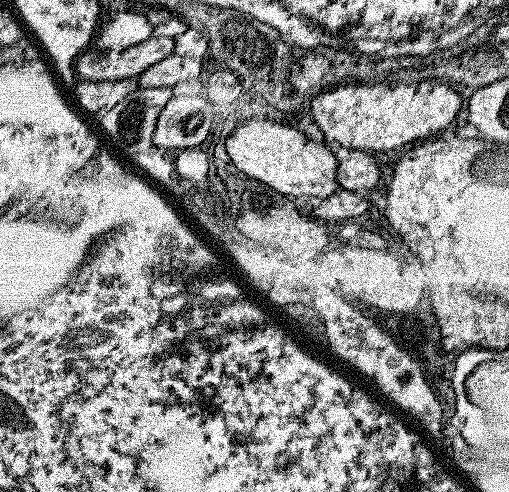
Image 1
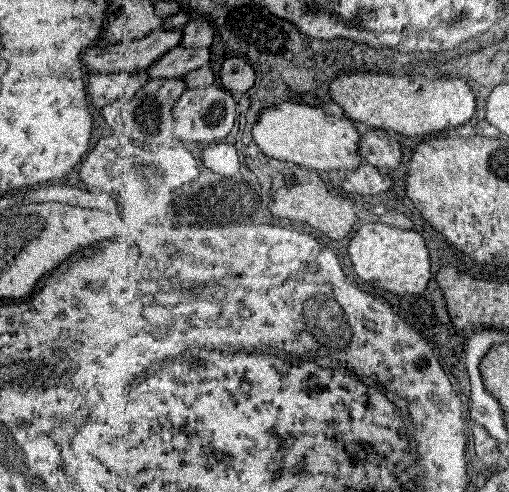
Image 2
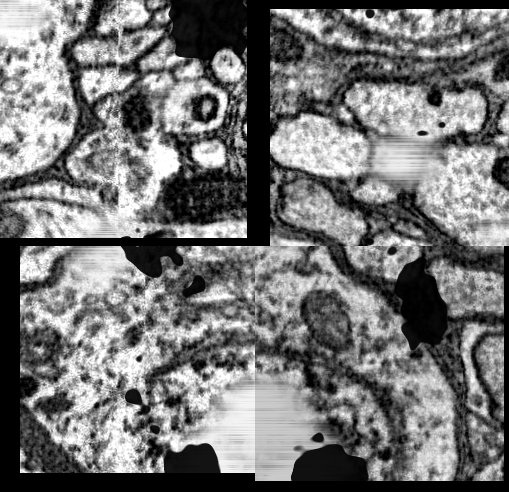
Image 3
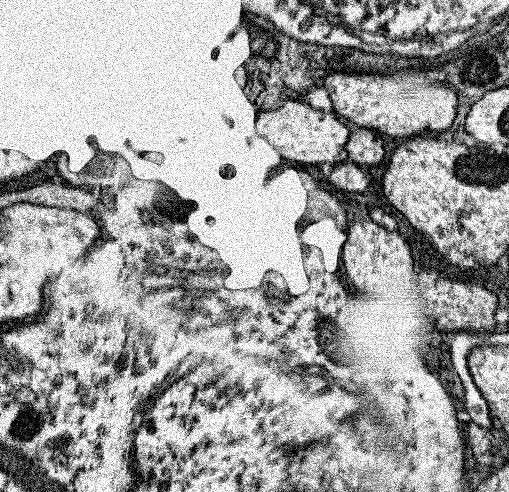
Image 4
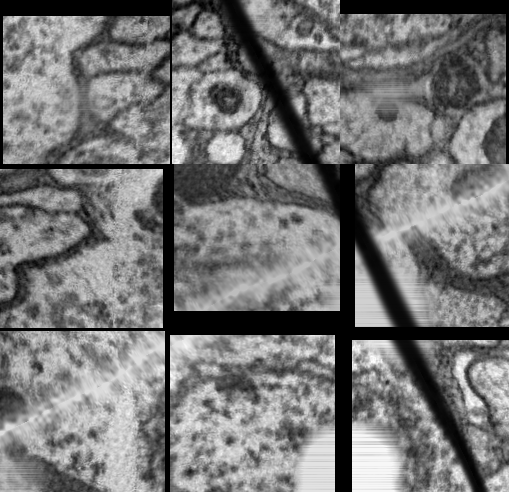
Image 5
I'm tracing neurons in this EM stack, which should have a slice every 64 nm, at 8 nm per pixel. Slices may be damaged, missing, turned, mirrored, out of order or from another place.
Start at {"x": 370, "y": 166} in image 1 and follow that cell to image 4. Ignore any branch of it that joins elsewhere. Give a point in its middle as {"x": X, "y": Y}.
{"x": 367, "y": 149}

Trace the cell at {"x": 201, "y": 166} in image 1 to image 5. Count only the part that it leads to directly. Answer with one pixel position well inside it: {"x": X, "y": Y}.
{"x": 228, "y": 149}

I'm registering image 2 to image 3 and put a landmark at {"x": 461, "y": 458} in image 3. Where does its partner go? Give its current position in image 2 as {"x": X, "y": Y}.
{"x": 467, "y": 469}

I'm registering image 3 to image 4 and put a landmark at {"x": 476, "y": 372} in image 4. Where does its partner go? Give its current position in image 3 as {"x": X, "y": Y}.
{"x": 480, "y": 361}

